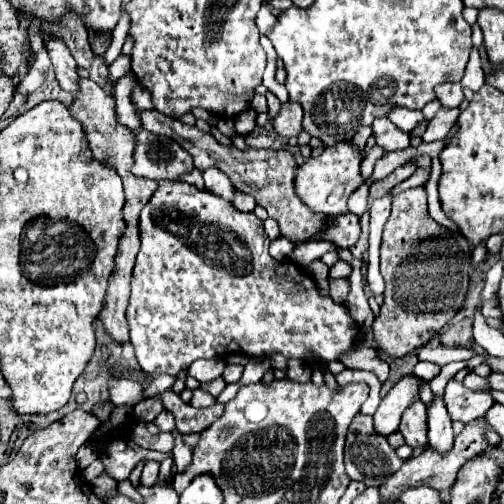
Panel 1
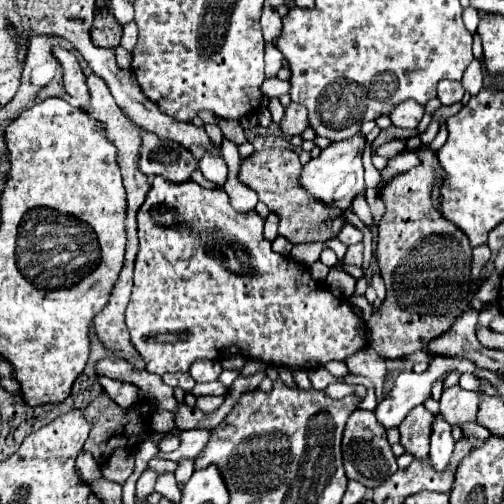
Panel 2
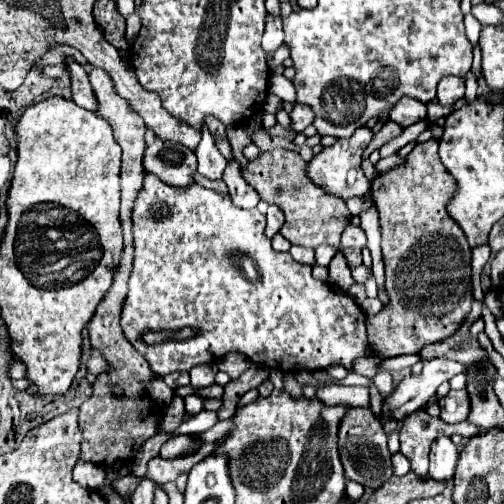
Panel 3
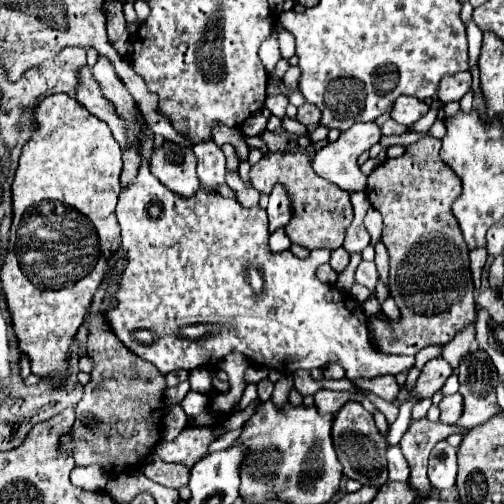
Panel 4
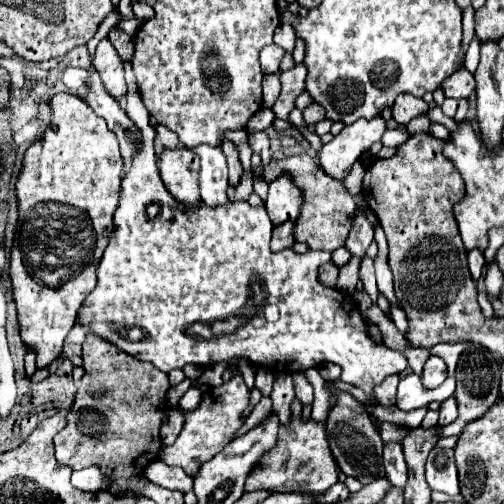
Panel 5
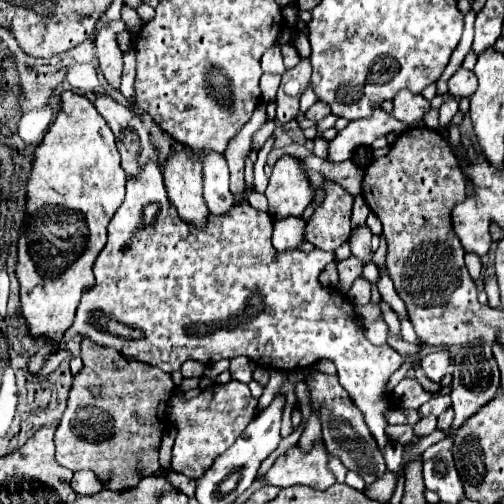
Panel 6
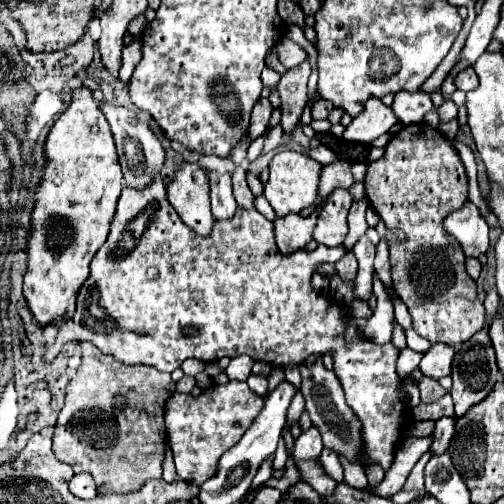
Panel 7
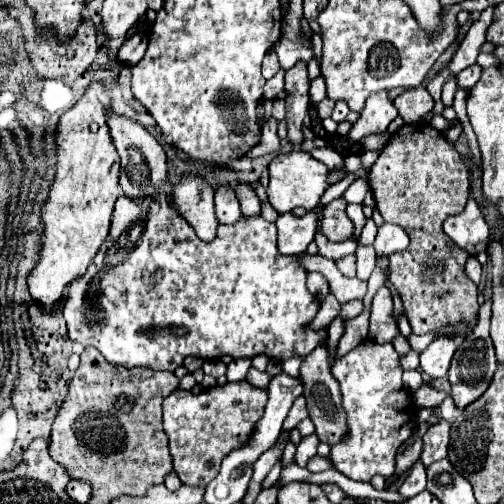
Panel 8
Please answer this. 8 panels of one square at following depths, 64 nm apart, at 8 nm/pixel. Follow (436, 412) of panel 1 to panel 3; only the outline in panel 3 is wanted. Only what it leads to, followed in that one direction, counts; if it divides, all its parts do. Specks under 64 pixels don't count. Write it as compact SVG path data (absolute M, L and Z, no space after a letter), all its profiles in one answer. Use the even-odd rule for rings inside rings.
M440 432L432 442L432 450L430 450L430 476L434 480L450 482L454 476L456 460L458 460L458 448L454 446L448 434Z

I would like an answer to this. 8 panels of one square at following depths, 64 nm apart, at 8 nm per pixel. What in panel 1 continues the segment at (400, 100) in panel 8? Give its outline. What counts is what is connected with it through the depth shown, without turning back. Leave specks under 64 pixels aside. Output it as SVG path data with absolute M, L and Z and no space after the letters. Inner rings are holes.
M394 108L390 114L388 114L390 122L400 128L402 132L412 132L422 120L422 112L416 112L416 110L408 110L408 108Z

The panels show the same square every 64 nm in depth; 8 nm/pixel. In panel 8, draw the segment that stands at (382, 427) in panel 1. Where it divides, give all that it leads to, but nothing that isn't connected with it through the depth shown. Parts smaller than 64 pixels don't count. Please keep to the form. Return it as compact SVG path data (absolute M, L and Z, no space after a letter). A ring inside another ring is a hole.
M448 336L436 338L436 340L420 354L420 370L422 370L424 374L428 374L432 380L446 376L454 352L456 352L456 342L454 342L454 338L448 338Z

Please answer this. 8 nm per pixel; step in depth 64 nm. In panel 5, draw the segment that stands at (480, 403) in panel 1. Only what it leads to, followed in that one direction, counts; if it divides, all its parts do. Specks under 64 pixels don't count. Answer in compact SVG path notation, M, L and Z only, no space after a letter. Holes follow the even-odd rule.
M450 396L448 400L444 400L440 404L440 426L448 426L450 422L454 422L458 416L458 404L456 404L456 398Z

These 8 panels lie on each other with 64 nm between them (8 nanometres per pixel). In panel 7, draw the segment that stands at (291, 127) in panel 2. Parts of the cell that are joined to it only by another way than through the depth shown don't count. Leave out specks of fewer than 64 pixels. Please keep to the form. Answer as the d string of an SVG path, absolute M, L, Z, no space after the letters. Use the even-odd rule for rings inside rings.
M318 100L318 102L314 102L312 104L312 118L314 120L324 120L324 118L328 118L328 114L332 112L332 104L328 104L326 100Z

